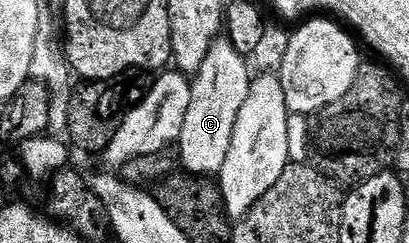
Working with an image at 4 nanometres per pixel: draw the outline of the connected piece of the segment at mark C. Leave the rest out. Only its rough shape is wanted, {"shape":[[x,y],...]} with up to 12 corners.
{"shape":[[220,36],[193,76],[182,169],[215,176],[253,73]]}

